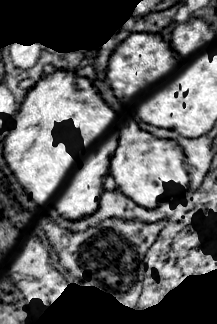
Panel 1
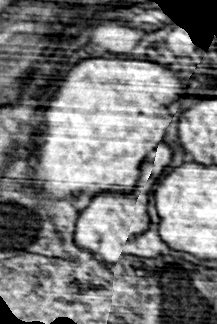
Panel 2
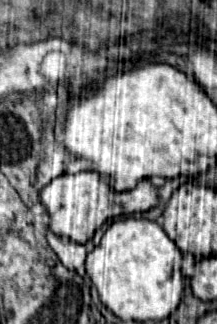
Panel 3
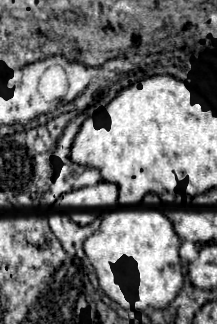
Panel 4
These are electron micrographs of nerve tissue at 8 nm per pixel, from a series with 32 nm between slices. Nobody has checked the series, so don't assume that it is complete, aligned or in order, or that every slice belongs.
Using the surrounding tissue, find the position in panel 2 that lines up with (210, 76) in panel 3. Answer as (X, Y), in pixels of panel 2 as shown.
(122, 41)

